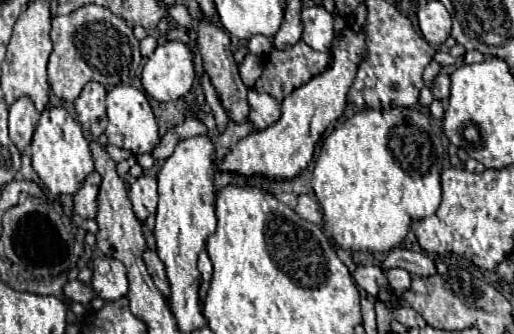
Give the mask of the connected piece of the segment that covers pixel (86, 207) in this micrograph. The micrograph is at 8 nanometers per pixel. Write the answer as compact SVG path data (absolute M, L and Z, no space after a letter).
M93 171L85 179L85 183L77 191L77 195L73 197L75 213L81 215L83 219L95 219L95 215L97 215L97 193L99 193L99 185L101 185L101 175L97 171Z

